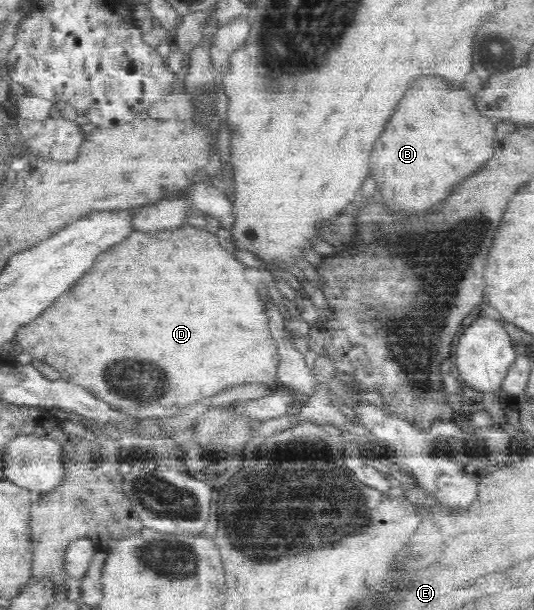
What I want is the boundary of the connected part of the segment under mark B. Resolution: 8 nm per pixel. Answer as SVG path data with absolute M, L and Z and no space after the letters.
M431 74L431 76L417 76L411 84L401 102L397 104L393 116L385 124L383 134L373 146L371 154L371 174L377 180L377 188L389 200L389 206L397 212L427 212L431 206L439 204L451 190L451 182L463 180L471 174L477 166L481 166L487 158L493 156L493 136L495 124L477 108L478 96L465 90L453 88L453 82Z

